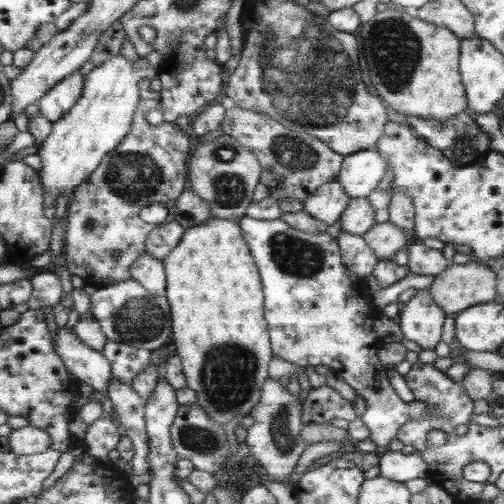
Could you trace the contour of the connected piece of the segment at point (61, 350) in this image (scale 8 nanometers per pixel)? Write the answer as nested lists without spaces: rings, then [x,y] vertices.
[[[58,326],[56,351],[79,382],[90,385],[93,390],[108,394],[115,375],[113,363],[103,352],[84,344],[77,333],[66,326]]]

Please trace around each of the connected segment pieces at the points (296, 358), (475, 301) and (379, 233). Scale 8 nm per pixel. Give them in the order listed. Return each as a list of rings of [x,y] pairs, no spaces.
[[[244,215],[238,222],[247,246],[259,267],[265,297],[263,314],[268,324],[273,356],[294,364],[298,369],[327,366],[332,372],[340,374],[346,383],[354,388],[356,394],[365,399],[365,412],[360,418],[370,430],[370,440],[376,443],[377,447],[384,447],[386,451],[390,451],[389,445],[396,440],[403,424],[424,416],[432,418],[432,411],[426,401],[414,399],[412,402],[404,402],[390,385],[386,376],[388,369],[380,363],[377,356],[383,343],[373,330],[373,323],[378,318],[379,311],[372,306],[372,294],[368,285],[344,266],[337,238],[327,232],[310,234],[296,230],[281,218],[258,220]]]
[[[471,259],[468,263],[452,263],[444,272],[434,277],[434,281],[428,288],[432,301],[442,310],[446,317],[454,317],[456,314],[467,310],[470,306],[494,302],[496,292],[496,272],[492,272],[488,264],[478,259]]]
[[[389,221],[374,223],[363,235],[366,244],[372,248],[378,260],[393,259],[393,256],[405,248],[409,242],[406,232]]]

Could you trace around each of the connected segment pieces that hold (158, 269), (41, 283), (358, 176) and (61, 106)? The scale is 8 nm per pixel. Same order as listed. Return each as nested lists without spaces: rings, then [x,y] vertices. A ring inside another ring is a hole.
[[[148,252],[136,260],[132,276],[140,284],[144,284],[155,296],[166,297],[169,294],[166,263]]]
[[[52,271],[38,273],[34,278],[34,292],[30,303],[30,309],[54,308],[64,297],[64,286],[58,274]]]
[[[374,148],[344,155],[336,179],[342,184],[346,196],[367,198],[376,189],[385,172],[386,162]]]
[[[78,70],[76,74],[68,76],[66,80],[59,82],[58,86],[54,86],[54,90],[51,90],[39,103],[40,112],[52,122],[62,120],[72,108],[79,104],[86,85],[87,78]]]

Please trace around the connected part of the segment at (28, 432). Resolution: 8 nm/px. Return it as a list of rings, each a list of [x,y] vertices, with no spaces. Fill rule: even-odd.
[[[30,424],[12,432],[10,446],[20,455],[38,454],[52,449],[53,437],[46,430]]]

